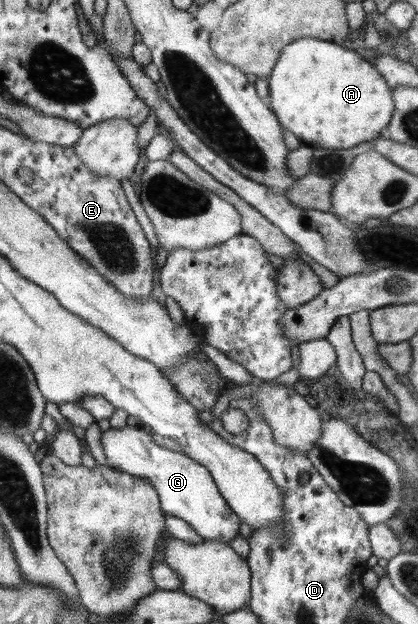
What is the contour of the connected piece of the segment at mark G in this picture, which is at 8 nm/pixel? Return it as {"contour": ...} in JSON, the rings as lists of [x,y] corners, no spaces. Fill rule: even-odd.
{"contour":[[[125,426],[102,432],[103,453],[109,463],[135,477],[144,477],[158,493],[165,514],[186,521],[201,538],[209,541],[230,542],[239,536],[240,517],[227,505],[219,493],[210,471],[183,452],[173,451],[154,442],[152,434],[142,426]]]}

